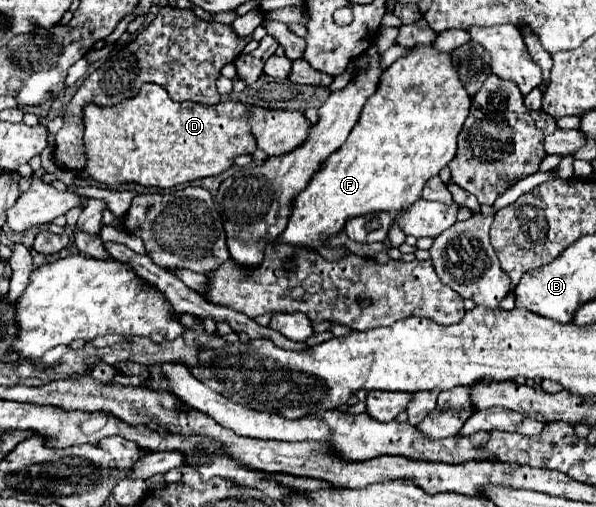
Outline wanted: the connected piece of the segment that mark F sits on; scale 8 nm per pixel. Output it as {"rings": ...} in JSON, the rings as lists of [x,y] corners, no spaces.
{"rings":[[[428,44],[414,46],[406,56],[398,58],[382,74],[374,96],[370,96],[364,104],[348,140],[322,164],[306,190],[296,196],[292,204],[292,216],[286,230],[282,232],[280,242],[316,250],[334,234],[342,232],[348,218],[378,210],[392,212],[394,216],[402,208],[410,208],[410,204],[414,204],[414,200],[422,196],[426,180],[436,176],[452,160],[452,156],[456,156],[456,138],[470,112],[470,102],[472,98],[464,90],[464,84],[460,82],[458,72],[452,64],[452,52],[438,52]]]}

